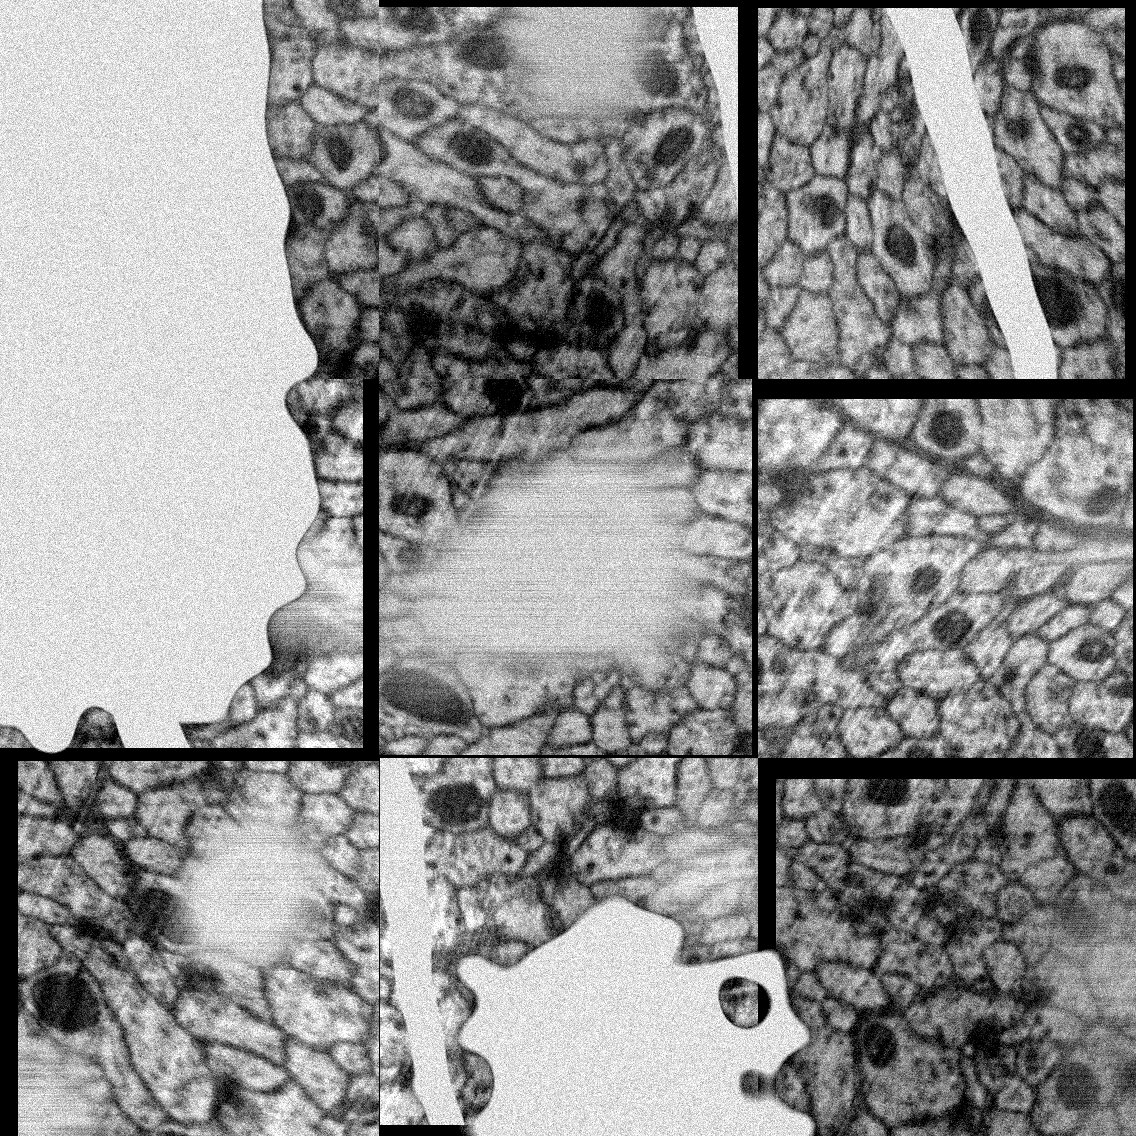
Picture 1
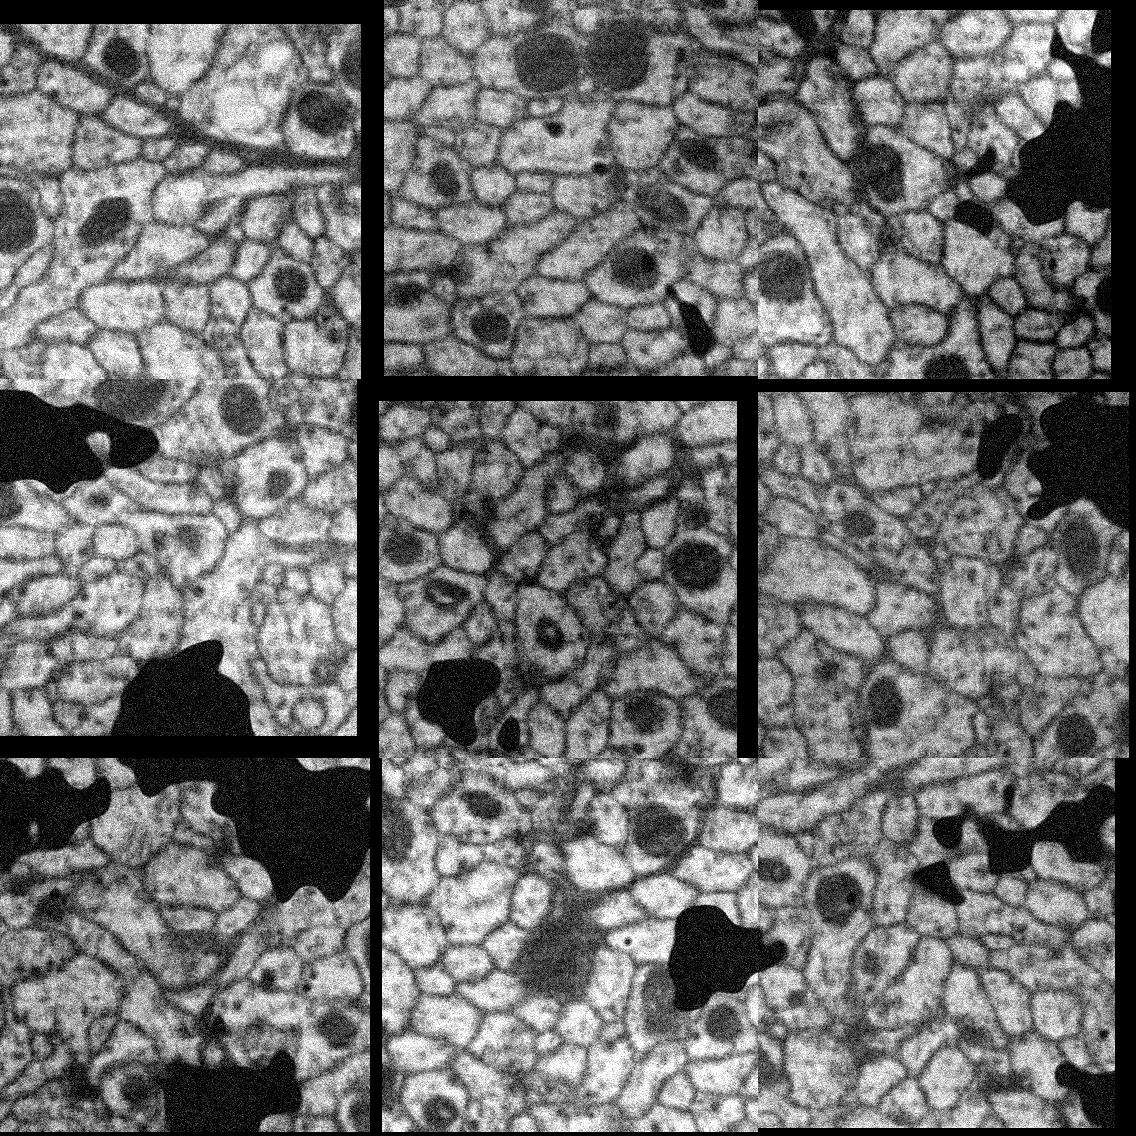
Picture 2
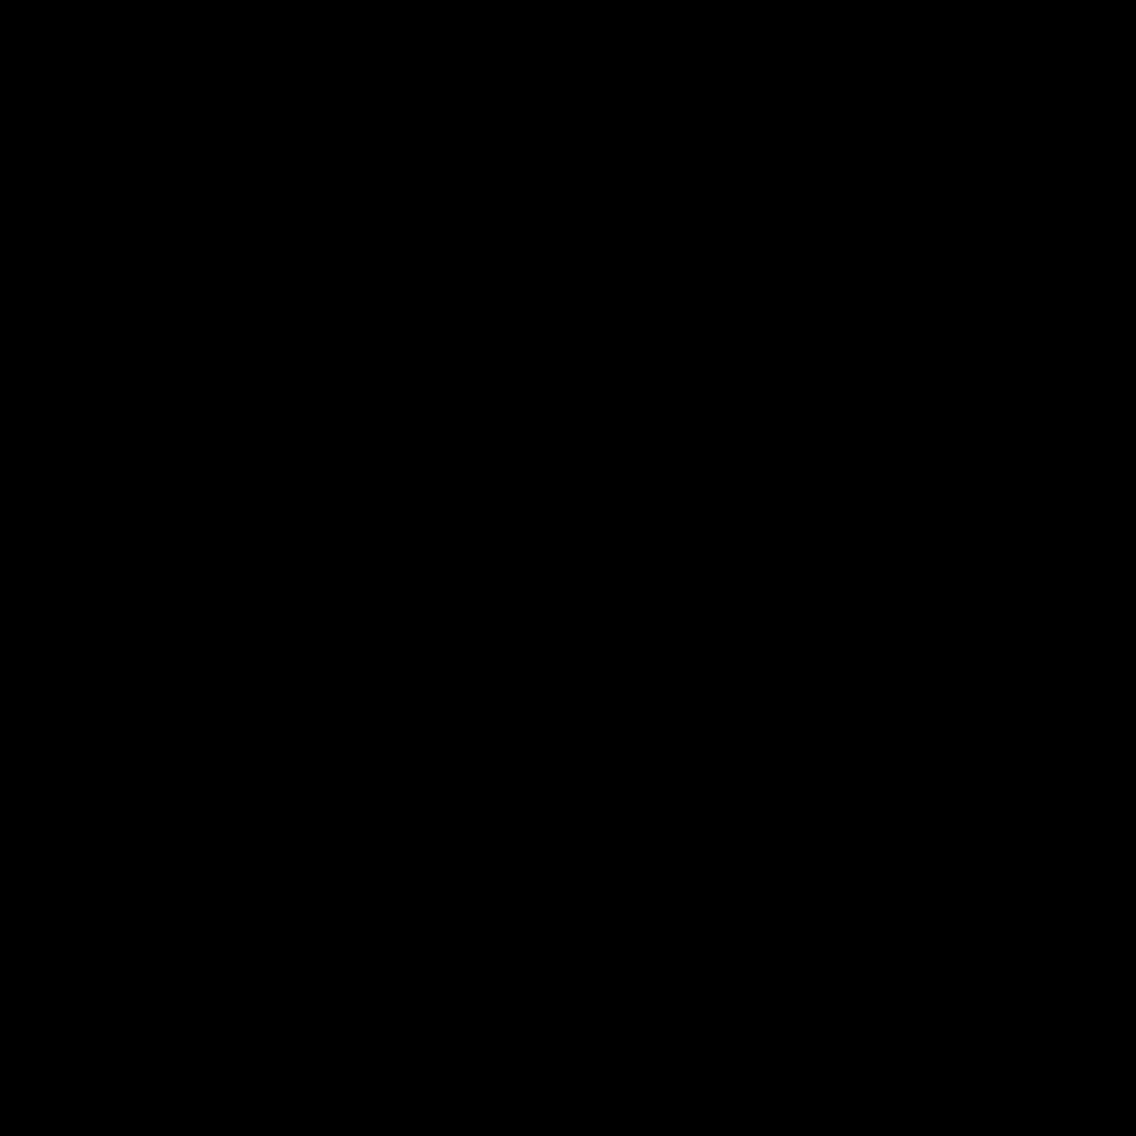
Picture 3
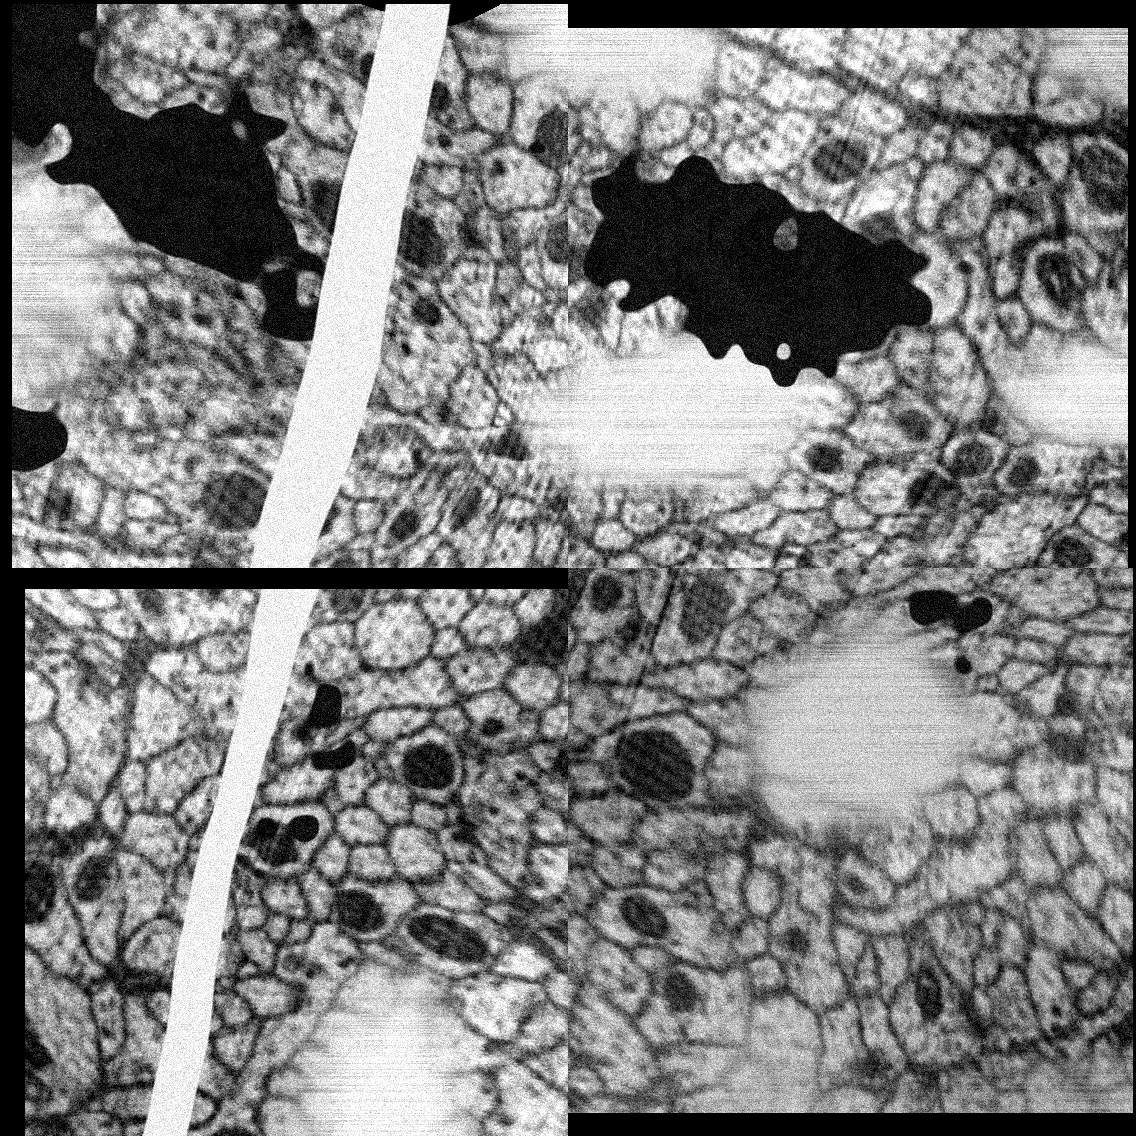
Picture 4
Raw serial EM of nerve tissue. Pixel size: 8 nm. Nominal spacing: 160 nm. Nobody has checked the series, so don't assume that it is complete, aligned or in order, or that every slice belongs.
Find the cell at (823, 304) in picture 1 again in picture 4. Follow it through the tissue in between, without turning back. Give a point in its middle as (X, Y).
(544, 1124)

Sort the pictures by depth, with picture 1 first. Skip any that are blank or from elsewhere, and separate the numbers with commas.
1, 2, 4

